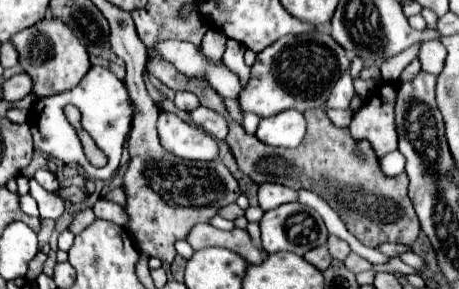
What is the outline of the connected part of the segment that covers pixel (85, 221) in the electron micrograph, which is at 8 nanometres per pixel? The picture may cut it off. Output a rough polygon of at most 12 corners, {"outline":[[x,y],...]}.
{"outline":[[92,209],[76,213],[70,229],[74,235],[92,225],[96,215]]}

